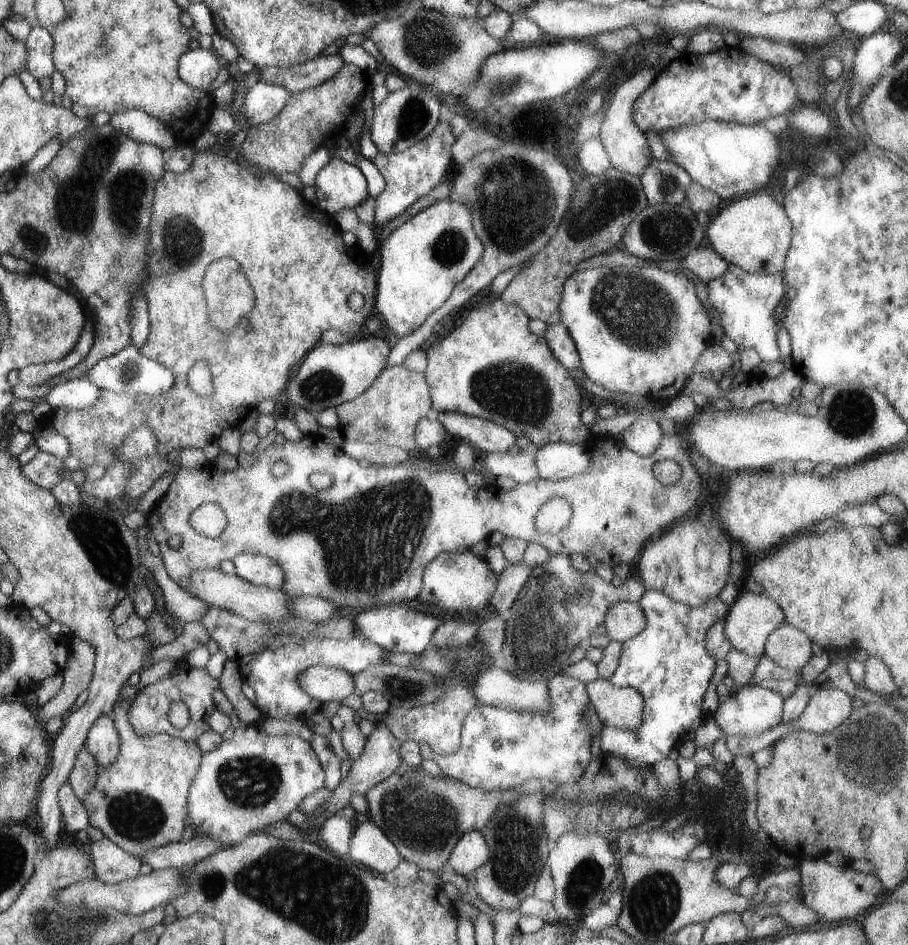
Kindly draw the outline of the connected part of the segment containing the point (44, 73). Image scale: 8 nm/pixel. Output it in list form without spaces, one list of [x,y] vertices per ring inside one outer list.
[[[39,24],[30,30],[26,37],[27,48],[26,69],[38,80],[42,77],[52,77],[56,70],[53,61],[54,41],[51,32]]]

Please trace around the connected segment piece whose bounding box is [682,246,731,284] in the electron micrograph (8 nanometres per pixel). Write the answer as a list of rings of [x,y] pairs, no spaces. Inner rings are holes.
[[[698,247],[690,254],[683,258],[682,268],[694,272],[700,281],[704,284],[711,280],[721,277],[727,272],[731,265],[727,260],[724,260],[712,247]]]

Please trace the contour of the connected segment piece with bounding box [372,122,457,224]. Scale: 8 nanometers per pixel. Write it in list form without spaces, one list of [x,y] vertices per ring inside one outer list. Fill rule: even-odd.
[[[439,122],[432,132],[418,141],[414,146],[402,152],[383,153],[379,152],[372,160],[374,166],[378,167],[380,174],[385,178],[386,188],[375,198],[375,215],[373,223],[386,224],[392,218],[403,213],[409,206],[426,196],[434,190],[442,178],[449,171],[454,171],[455,163],[451,153],[451,148],[456,142],[456,137],[452,133],[450,123]]]

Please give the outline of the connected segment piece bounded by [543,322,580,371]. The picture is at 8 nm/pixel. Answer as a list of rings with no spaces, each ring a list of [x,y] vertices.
[[[560,322],[547,325],[543,334],[556,360],[568,371],[579,369],[579,354],[568,329]]]

